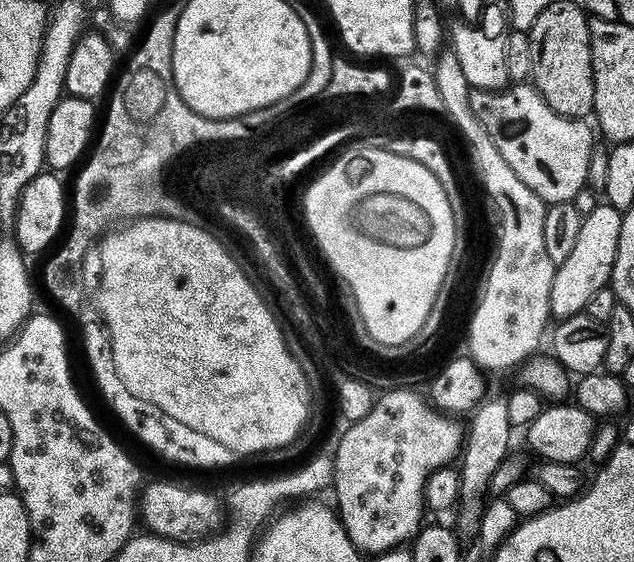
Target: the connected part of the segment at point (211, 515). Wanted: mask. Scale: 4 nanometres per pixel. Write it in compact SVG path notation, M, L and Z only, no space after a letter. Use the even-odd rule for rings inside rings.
M152 483L149 487L147 484L140 493L138 515L151 534L173 539L175 543L193 545L217 534L226 519L221 500L219 503L210 492L199 491L196 487L183 487L180 483Z

